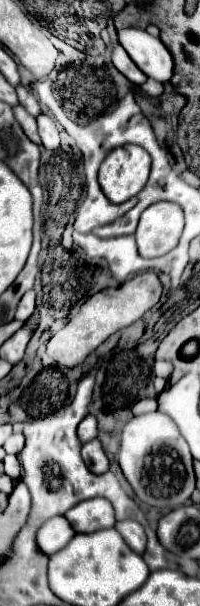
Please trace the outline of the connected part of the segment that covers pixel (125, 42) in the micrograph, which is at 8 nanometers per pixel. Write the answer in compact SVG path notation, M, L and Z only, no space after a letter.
M120 28L118 42L148 78L158 82L168 82L172 78L174 62L160 38L142 28Z

